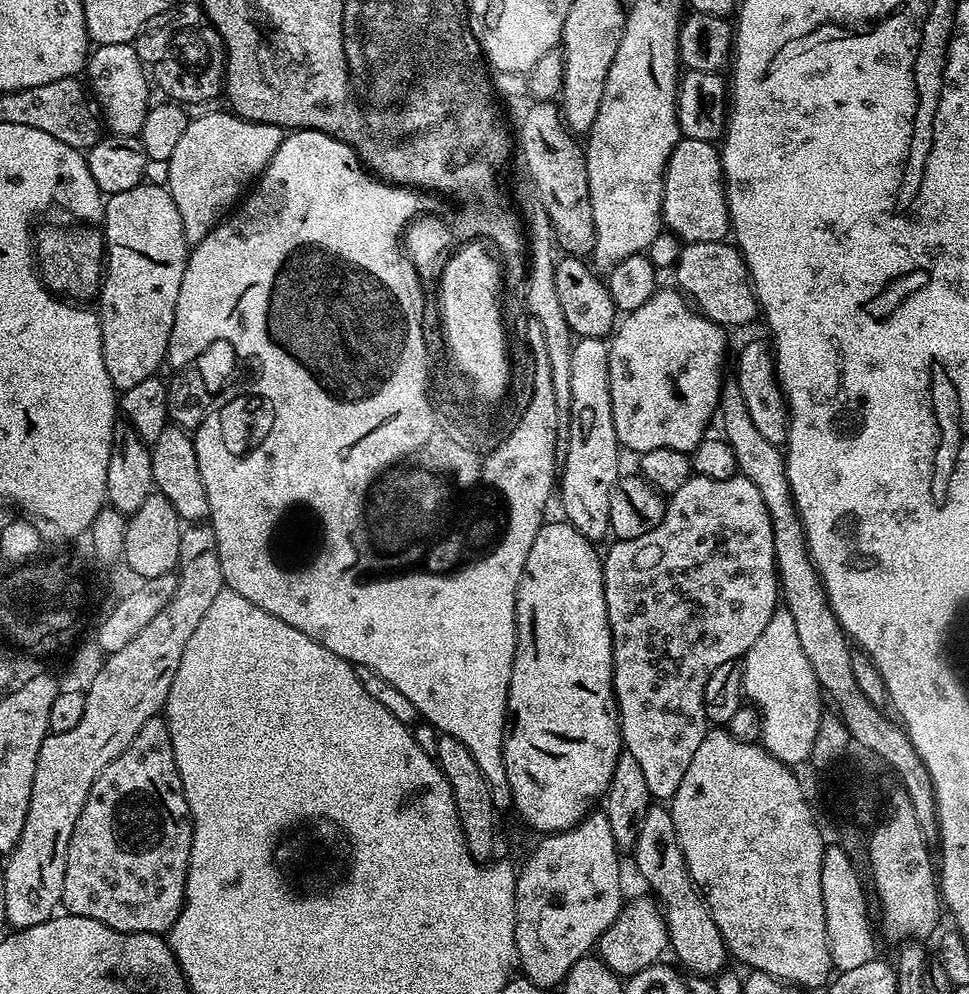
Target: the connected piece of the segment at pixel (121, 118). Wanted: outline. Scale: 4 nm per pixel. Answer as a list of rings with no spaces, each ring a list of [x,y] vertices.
[[[101,44],[93,47],[86,65],[87,76],[87,83],[94,93],[107,131],[113,136],[139,137],[150,107],[150,76],[146,65],[138,58],[135,47],[132,44]]]

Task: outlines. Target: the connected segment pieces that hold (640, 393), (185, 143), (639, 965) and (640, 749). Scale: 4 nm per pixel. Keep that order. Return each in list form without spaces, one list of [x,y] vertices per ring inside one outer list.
[[[657,290],[650,302],[642,302],[638,310],[627,313],[611,333],[608,344],[614,430],[621,445],[635,454],[663,448],[691,453],[705,439],[704,431],[711,420],[713,423],[720,406],[724,355],[728,352],[728,336],[724,333],[727,331],[693,307],[683,292],[671,291]]]
[[[228,110],[189,119],[174,154],[167,160],[166,185],[174,198],[174,206],[178,206],[178,214],[182,214],[189,245],[200,244],[202,238],[237,207],[235,196],[245,195],[249,185],[268,167],[278,146],[282,146],[286,132],[280,128],[283,127],[276,122],[255,124],[252,120],[243,120]]]
[[[651,895],[636,896],[627,901],[621,908],[618,918],[614,918],[614,922],[608,927],[604,933],[600,935],[598,945],[598,955],[602,963],[604,963],[615,976],[627,978],[638,974],[638,970],[646,970],[651,964],[657,963],[661,959],[663,952],[669,951],[668,943],[668,927],[664,921],[664,913],[661,905],[657,903]]]
[[[693,474],[686,483],[678,486],[676,492],[671,493],[662,522],[658,522],[654,530],[641,534],[638,538],[612,542],[608,553],[606,551],[603,553],[602,563],[606,614],[612,635],[612,689],[616,695],[616,713],[620,716],[620,738],[623,747],[630,754],[634,754],[634,759],[642,769],[649,797],[656,802],[668,802],[678,790],[682,774],[686,774],[687,768],[690,767],[690,762],[694,759],[694,750],[702,746],[702,738],[710,731],[710,722],[704,713],[704,691],[706,682],[710,682],[710,674],[714,674],[718,666],[739,661],[748,653],[750,646],[758,642],[758,634],[766,630],[766,622],[770,622],[781,599],[770,514],[766,510],[766,502],[762,502],[762,494],[758,494],[758,486],[754,486],[754,482],[750,482],[744,476],[737,474],[725,480],[715,480]]]

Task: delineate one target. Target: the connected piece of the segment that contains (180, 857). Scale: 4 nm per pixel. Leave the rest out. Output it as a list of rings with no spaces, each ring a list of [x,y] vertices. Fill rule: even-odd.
[[[157,714],[138,730],[124,753],[101,770],[86,796],[67,847],[61,900],[65,911],[71,916],[94,918],[119,932],[156,935],[171,932],[184,905],[192,842],[192,815],[178,774],[168,721]]]

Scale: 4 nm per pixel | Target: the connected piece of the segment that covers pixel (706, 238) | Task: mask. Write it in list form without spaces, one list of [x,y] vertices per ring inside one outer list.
[[[683,138],[676,143],[664,168],[660,215],[663,227],[684,244],[718,242],[729,235],[728,197],[720,154],[715,143]]]

